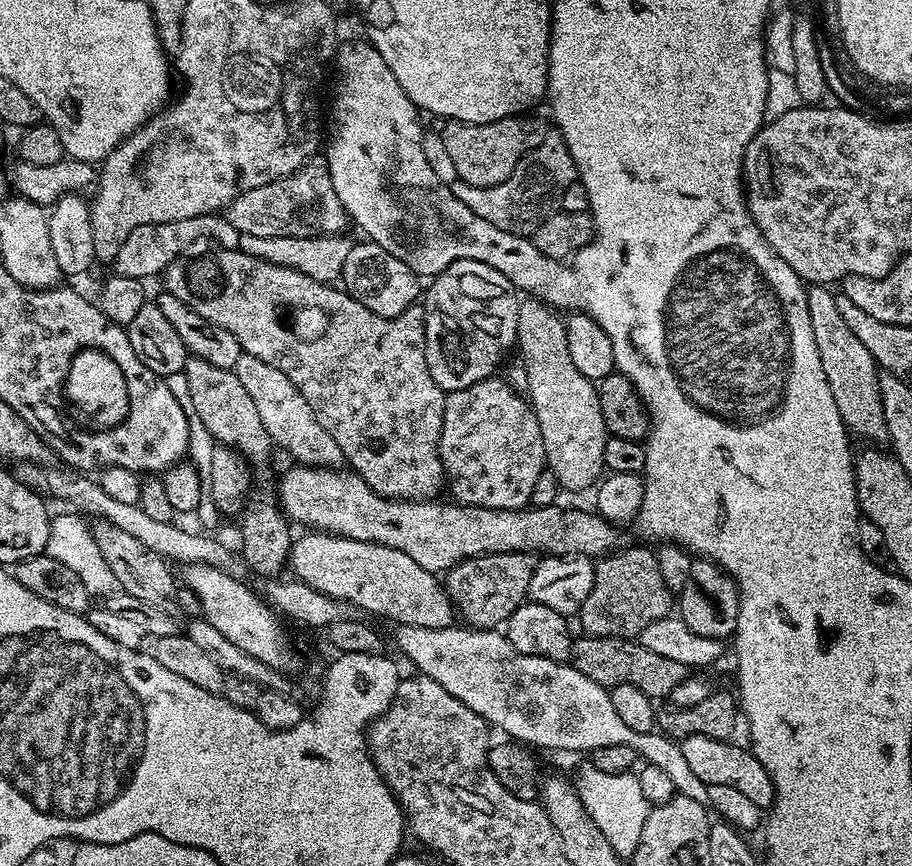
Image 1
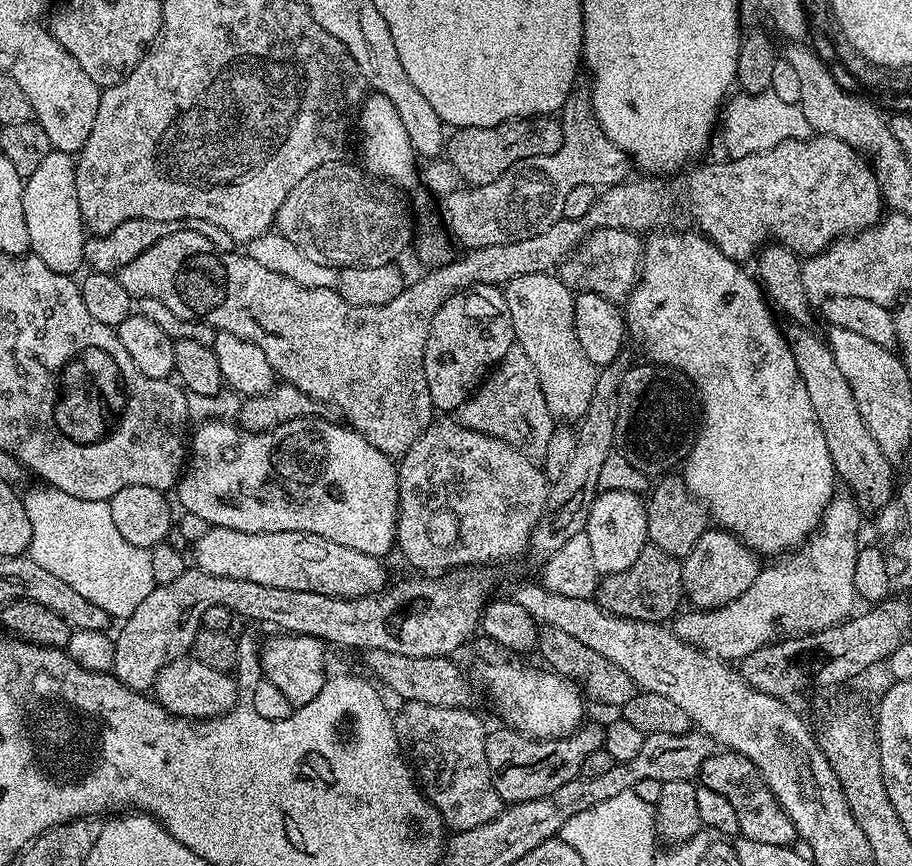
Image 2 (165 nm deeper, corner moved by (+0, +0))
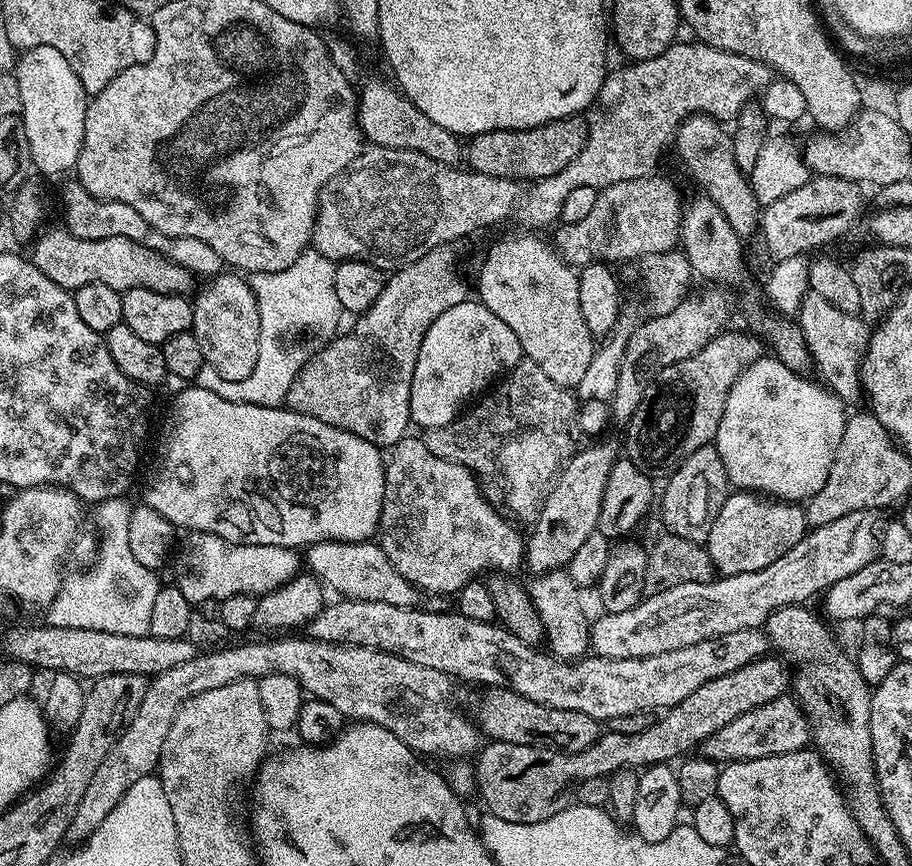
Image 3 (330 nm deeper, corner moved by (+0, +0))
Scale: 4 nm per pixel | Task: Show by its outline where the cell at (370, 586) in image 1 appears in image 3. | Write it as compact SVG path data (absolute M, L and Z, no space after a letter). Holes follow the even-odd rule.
M188 532L185 537L184 541L182 539L179 541L174 552L174 560L176 556L174 585L192 606L204 606L207 600L219 602L234 594L246 594L259 598L270 591L278 590L284 583L290 582L302 568L301 553L294 548L262 546L261 544L235 544L229 540L223 540L221 536L205 532Z

